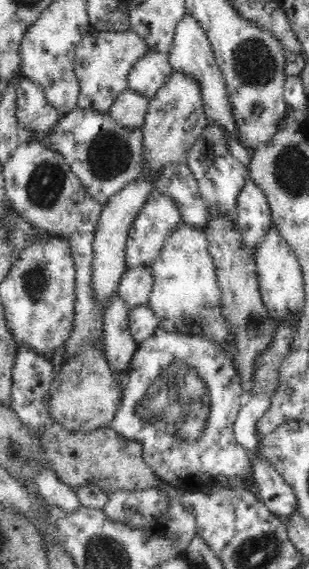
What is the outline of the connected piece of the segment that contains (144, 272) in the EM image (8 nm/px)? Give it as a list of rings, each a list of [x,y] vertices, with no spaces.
[[[140,265],[127,268],[127,271],[120,279],[118,293],[126,301],[128,309],[149,304],[153,282],[150,267]]]

